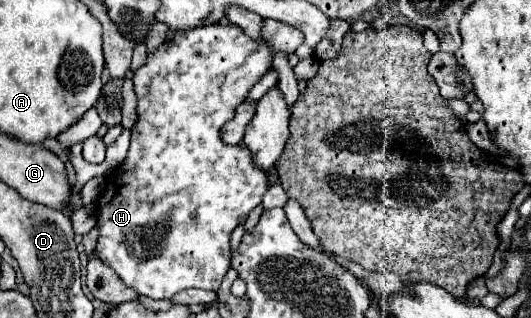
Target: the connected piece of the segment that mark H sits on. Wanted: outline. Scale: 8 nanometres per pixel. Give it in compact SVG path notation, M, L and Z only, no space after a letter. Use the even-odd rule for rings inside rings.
M266 19L262 25L262 37L258 37L258 41L254 41L254 37L246 37L246 33L242 33L240 25L206 25L206 27L198 27L186 33L176 33L172 37L170 47L158 47L158 51L154 55L148 55L144 67L140 67L138 71L134 71L134 91L138 95L138 123L132 127L132 141L130 141L130 149L128 149L128 157L124 159L122 165L118 165L114 171L110 171L106 175L106 189L98 201L98 209L96 209L96 221L100 227L100 237L98 237L98 253L100 257L116 271L116 275L130 287L134 289L138 295L146 295L150 299L172 299L178 291L190 289L190 287L200 287L200 289L212 289L216 291L220 287L222 277L226 275L226 271L230 269L230 235L232 231L246 221L248 213L260 205L266 189L268 189L268 181L266 175L256 169L256 165L252 163L252 153L246 147L230 147L224 145L220 141L220 129L234 117L238 105L242 105L250 93L250 89L260 81L260 77L272 69L272 57L274 53L294 53L304 41L304 33L292 25L286 25L282 21L270 21Z

